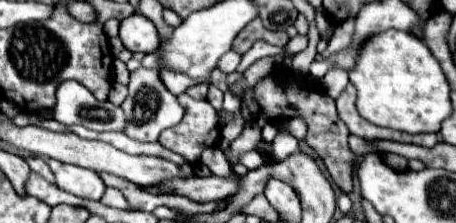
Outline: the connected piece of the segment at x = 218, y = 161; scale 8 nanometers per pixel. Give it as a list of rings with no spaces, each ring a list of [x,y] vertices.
[[[217,147],[206,148],[202,152],[200,163],[207,166],[213,175],[219,177],[228,177],[233,171],[223,152]]]

